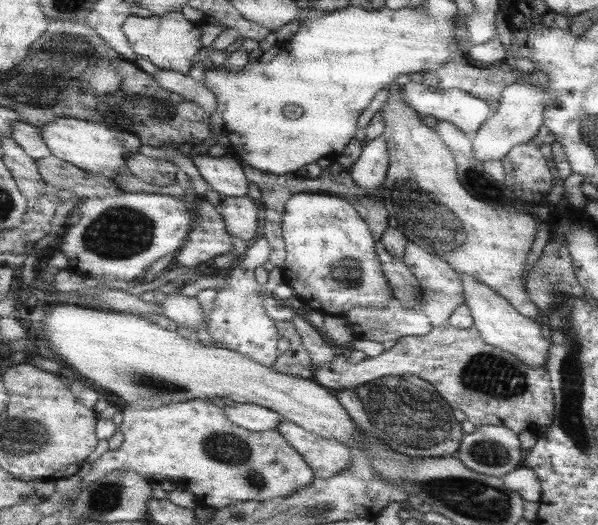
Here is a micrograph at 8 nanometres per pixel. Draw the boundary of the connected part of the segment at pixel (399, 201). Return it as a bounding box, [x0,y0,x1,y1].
[385,88,541,320]

